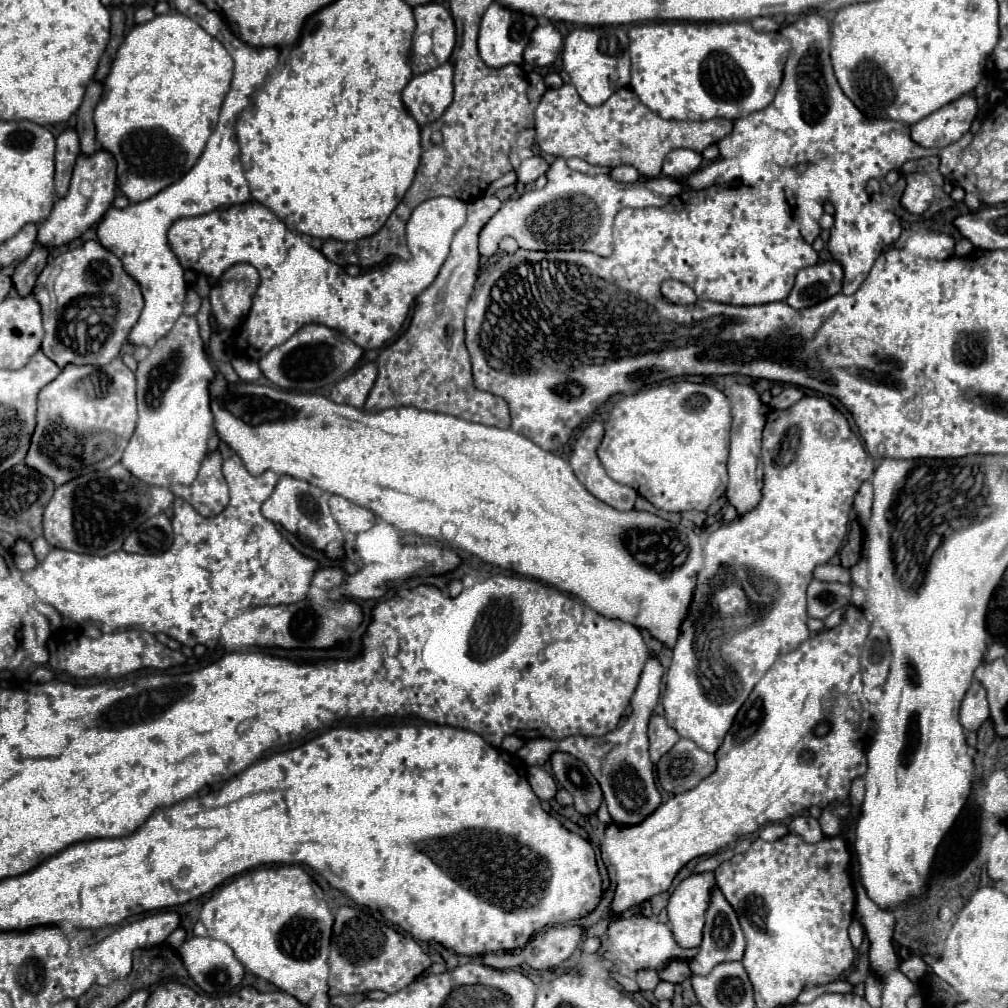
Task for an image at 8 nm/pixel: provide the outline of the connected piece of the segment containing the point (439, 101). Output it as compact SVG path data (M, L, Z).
M445 62L425 74L413 76L403 90L403 104L409 114L423 126L441 118L453 102L453 66Z

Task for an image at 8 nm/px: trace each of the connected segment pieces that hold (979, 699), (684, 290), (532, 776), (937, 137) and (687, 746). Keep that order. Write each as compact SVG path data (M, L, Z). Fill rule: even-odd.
M975 680L967 690L961 704L961 726L965 730L977 730L989 718L989 704L985 688Z
M665 280L661 286L661 292L673 304L693 304L697 300L693 290L677 280Z
M529 768L529 770L527 770L527 778L529 778L529 784L531 784L533 792L535 792L541 800L551 800L551 798L555 798L555 792L557 792L555 780L553 780L543 768Z
M965 94L911 126L911 138L925 148L945 148L969 132L977 116L977 102Z
M679 740L669 754L657 762L657 780L663 790L679 794L695 788L715 770L715 756L691 740Z

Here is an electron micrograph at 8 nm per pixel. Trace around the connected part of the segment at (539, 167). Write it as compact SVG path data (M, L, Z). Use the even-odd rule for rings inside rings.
M531 156L531 158L527 158L527 160L521 162L521 166L519 166L519 170L517 170L517 176L519 176L519 180L521 180L523 184L531 184L531 182L535 182L541 174L545 174L547 168L549 168L549 164L547 164L541 156Z

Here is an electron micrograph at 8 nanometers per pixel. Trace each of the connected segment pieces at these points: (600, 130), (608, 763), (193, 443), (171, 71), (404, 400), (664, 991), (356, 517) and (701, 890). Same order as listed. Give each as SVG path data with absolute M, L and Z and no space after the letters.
M563 84L561 88L549 88L541 102L537 104L537 116L539 120L535 122L535 132L537 132L537 144L545 154L553 156L563 156L571 158L577 156L589 164L597 166L621 166L621 164L631 164L639 170L641 176L645 178L657 178L661 174L661 164L663 158L675 150L675 148L689 148L695 152L703 152L709 144L717 144L723 136L727 136L733 130L733 122L727 118L715 118L707 122L677 122L677 120L663 120L657 114L653 114L639 98L637 94L629 88L623 86L619 88L605 104L601 106L587 106L581 96L577 94L573 84Z
M649 654L645 668L641 672L637 690L631 698L631 716L625 720L623 726L617 730L601 736L601 738L587 738L587 736L569 736L563 740L549 740L549 738L537 738L529 740L517 756L527 764L527 766L545 766L549 762L551 754L561 750L565 754L573 754L585 766L589 766L589 772L597 778L609 814L617 824L639 824L643 822L659 804L661 804L661 794L655 786L653 778L653 764L649 760L649 738L647 738L647 724L649 718L659 702L661 694L661 678L663 678L663 666L655 654Z
M195 316L177 318L165 338L161 338L137 370L137 430L125 448L123 466L139 480L153 486L191 484L207 454L207 440L213 432L209 384L215 378L213 364L199 336Z
M179 12L155 16L151 22L135 26L125 36L117 50L115 66L111 66L111 72L105 78L103 98L95 108L95 128L101 146L117 160L119 188L131 202L155 196L193 168L217 126L219 110L225 94L229 92L231 78L233 58L225 46L207 34L197 22Z
M481 196L469 204L467 222L457 230L451 244L451 254L447 256L437 280L417 298L409 328L399 340L381 350L377 358L379 376L363 406L365 412L381 412L389 406L413 406L419 410L453 414L457 418L465 418L467 422L509 428L511 418L505 400L473 386L463 330L465 306L469 302L481 258L477 238L499 208L501 200L497 196Z
M659 982L659 986L655 988L655 998L657 1000L665 1000L665 998L673 998L673 994L675 994L675 984L671 984L671 982Z
M331 496L329 508L331 508L335 522L341 526L343 532L359 534L359 532L369 530L375 524L375 514L371 510L361 508L357 504L351 504L343 496Z
M697 872L685 878L671 894L667 912L673 936L679 946L695 948L701 944L705 910L709 908L713 886L715 886L713 872Z

